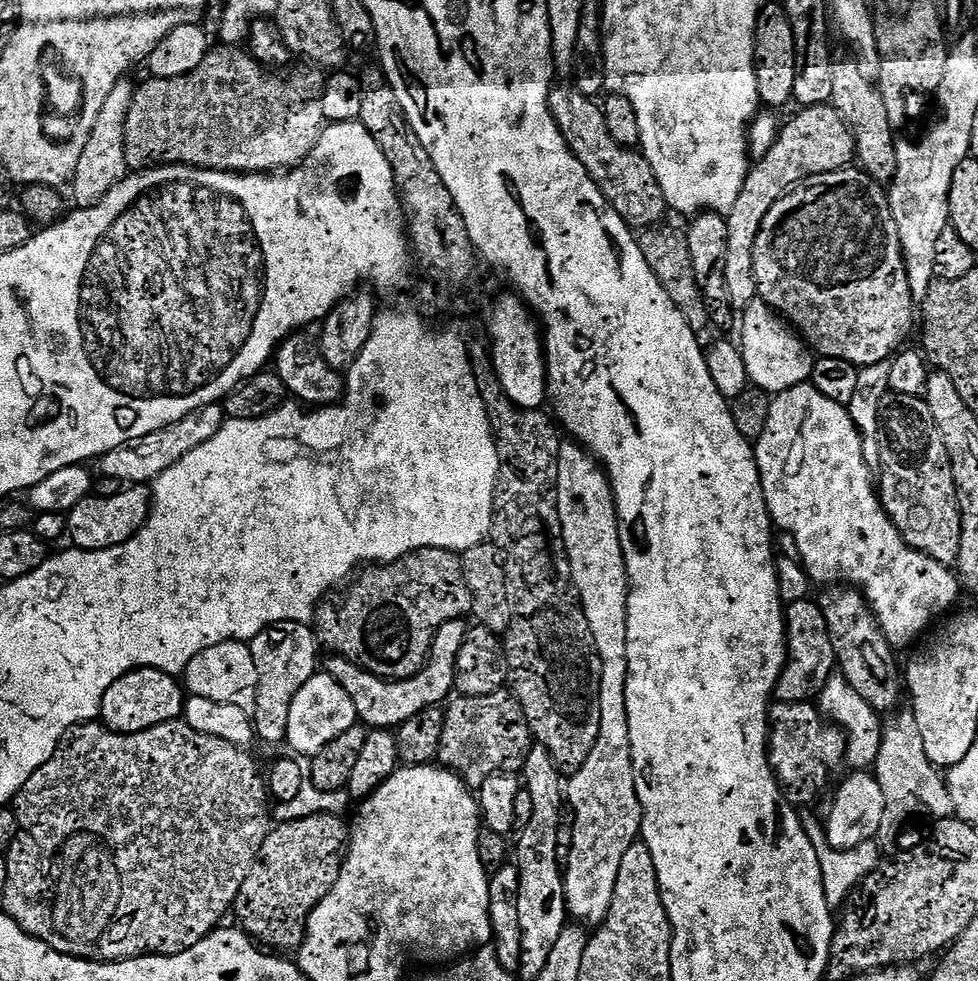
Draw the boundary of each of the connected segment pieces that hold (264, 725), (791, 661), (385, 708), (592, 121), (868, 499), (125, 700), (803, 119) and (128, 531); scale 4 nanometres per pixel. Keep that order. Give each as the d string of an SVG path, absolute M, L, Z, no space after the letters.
M278 622L262 630L250 641L254 666L258 669L258 702L254 713L254 736L264 744L283 745L288 738L290 705L306 682L317 675L315 631L307 624Z
M809 598L787 605L784 609L784 631L786 659L776 683L775 699L782 704L807 704L815 701L838 668L834 646L830 646L830 630L826 630L826 618L819 603Z
M467 619L446 622L446 626L442 626L434 638L428 661L422 671L405 680L384 680L341 656L329 655L325 664L323 661L322 668L326 675L334 678L334 682L338 682L338 686L342 686L342 690L346 690L346 694L350 694L350 702L354 702L359 723L369 729L395 730L400 725L410 722L414 714L443 705L453 695L456 687L458 652L462 650L462 642L466 638L469 627Z
M574 86L568 88L553 87L548 99L554 118L558 122L560 132L566 138L572 153L586 166L590 178L602 190L602 194L618 210L621 218L633 230L647 230L659 225L664 212L669 211L666 198L662 194L662 186L645 158L643 151L624 148L610 134L610 126L606 124L603 107L591 96L583 96Z
M811 382L796 385L785 392L775 393L770 406L770 418L766 422L766 430L761 434L760 439L755 441L754 451L758 462L758 470L764 478L764 497L766 498L768 512L772 516L772 523L779 531L789 532L794 536L801 555L800 563L804 571L808 573L809 581L813 585L840 586L845 584L863 592L864 597L868 599L868 604L872 607L872 613L876 616L876 621L880 623L884 636L893 649L896 650L910 647L939 616L945 615L944 617L947 617L953 611L951 608L955 606L956 599L962 596L962 585L957 573L949 565L934 562L934 558L914 550L905 542L902 534L896 529L894 522L888 517L883 504L880 502L878 488L874 483L873 465L864 456L864 440L860 437L860 431L854 426L845 405L830 402L830 398L826 398L826 394L818 394L818 390Z
M134 668L106 690L99 719L112 732L141 732L183 717L186 692L177 677L157 668Z
M823 104L800 108L797 113L789 124L785 123L781 127L780 135L768 153L749 167L742 194L738 194L738 202L734 202L726 214L730 230L730 250L726 250L726 290L728 303L736 310L746 309L758 298L754 278L754 244L758 242L766 214L774 210L774 202L807 182L811 176L837 172L839 168L847 168L856 160L856 140L852 136L852 129L836 108Z
M128 486L122 494L98 496L90 494L78 502L66 513L68 518L67 539L83 552L97 552L114 546L122 546L138 534L148 520L148 511L152 508L152 494L144 486Z

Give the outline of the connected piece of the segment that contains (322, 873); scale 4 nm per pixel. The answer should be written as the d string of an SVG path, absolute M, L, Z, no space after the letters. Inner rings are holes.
M316 812L313 816L277 823L269 831L234 905L234 916L240 919L239 927L249 937L284 954L291 948L292 951L299 949L308 934L310 914L318 902L330 894L334 882L338 882L344 857L348 854L350 828L344 822L328 812Z

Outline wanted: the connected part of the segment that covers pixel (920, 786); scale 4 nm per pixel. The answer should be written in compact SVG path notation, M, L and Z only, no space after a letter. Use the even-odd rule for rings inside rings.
M900 710L889 720L883 725L881 748L874 765L876 781L878 786L882 786L882 795L886 798L886 814L882 814L878 837L879 843L884 846L895 842L900 827L912 815L932 816L933 821L947 820L956 810L956 801L948 793L947 779L941 769L926 758L926 746L922 746L916 715L911 710Z

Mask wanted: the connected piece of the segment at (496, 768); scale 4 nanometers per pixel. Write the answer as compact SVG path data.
M501 690L482 698L460 696L447 705L444 717L446 730L442 730L439 763L449 772L456 773L473 790L479 790L486 778L496 775L497 772L519 773L524 767L524 759L528 757L529 750L534 747L534 737L526 714L511 691Z

